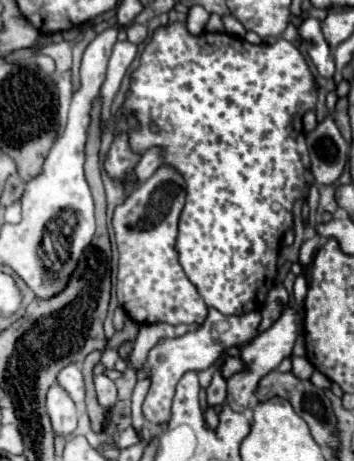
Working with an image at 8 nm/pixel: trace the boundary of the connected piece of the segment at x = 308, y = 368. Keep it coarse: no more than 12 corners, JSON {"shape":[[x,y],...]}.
{"shape":[[291,356],[293,374],[311,378],[313,366],[307,358]]}

